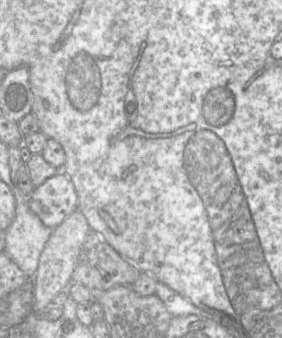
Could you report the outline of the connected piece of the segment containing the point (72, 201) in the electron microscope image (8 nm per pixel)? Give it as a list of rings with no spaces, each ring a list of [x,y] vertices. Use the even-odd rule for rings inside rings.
[[[62,171],[36,187],[28,198],[31,211],[53,229],[78,209],[74,184]]]

